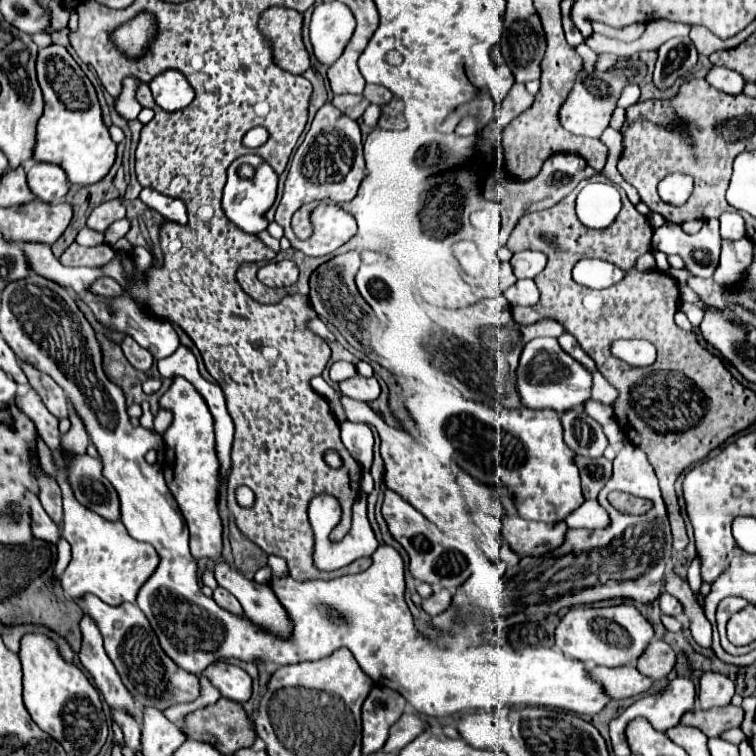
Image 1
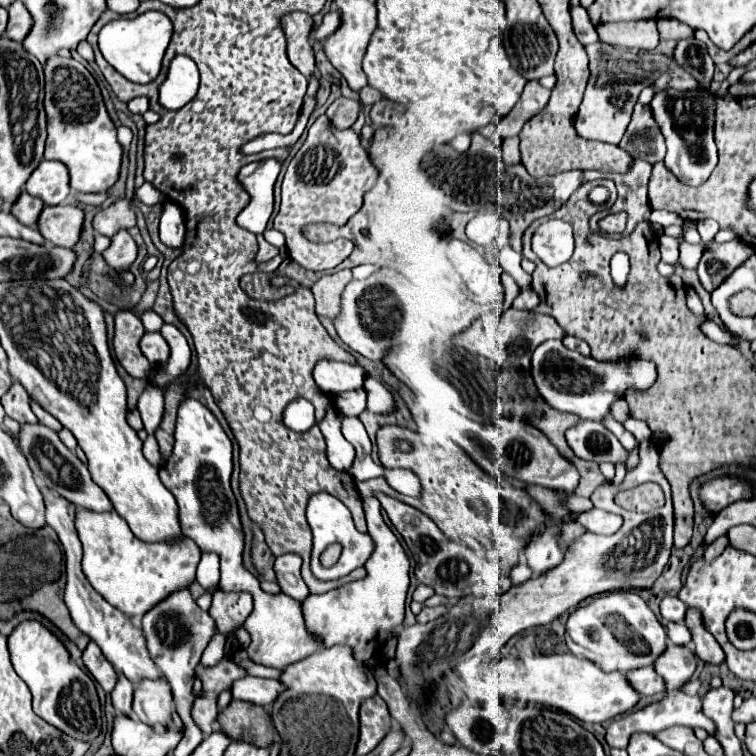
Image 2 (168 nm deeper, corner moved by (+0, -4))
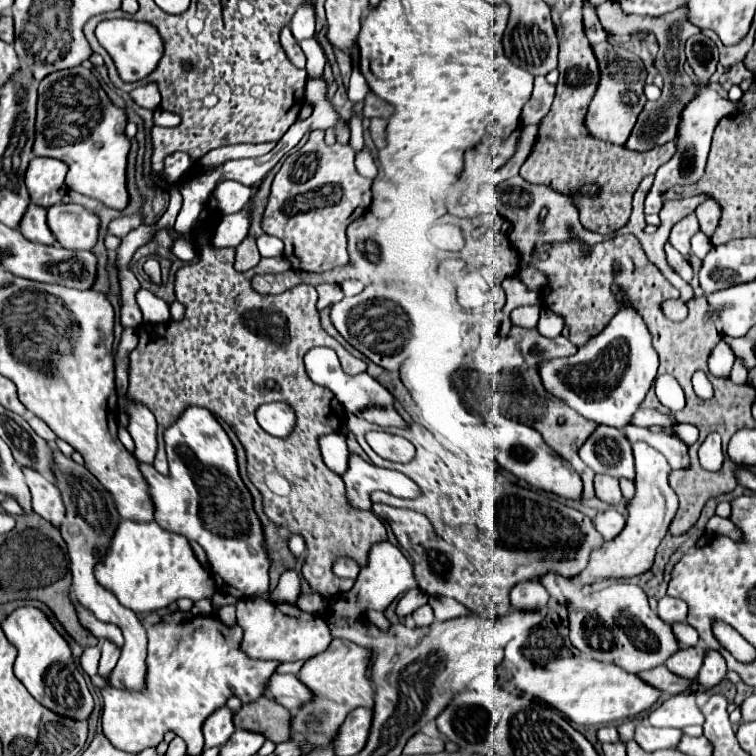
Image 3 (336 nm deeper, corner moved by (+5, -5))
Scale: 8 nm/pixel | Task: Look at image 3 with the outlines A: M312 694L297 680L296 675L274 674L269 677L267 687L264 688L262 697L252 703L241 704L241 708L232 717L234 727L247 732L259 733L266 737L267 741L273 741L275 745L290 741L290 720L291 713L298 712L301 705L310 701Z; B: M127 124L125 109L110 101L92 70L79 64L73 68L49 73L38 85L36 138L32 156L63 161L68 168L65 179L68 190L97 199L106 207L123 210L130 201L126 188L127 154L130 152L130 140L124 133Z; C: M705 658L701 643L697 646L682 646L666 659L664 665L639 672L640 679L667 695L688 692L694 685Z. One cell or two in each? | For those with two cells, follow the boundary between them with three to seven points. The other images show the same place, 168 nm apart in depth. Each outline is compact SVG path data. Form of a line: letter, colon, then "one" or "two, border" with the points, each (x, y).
A: two, border (262, 696), (267, 696), (284, 706), (290, 713)
B: one
C: two, border (663, 665), (678, 676), (694, 681)

